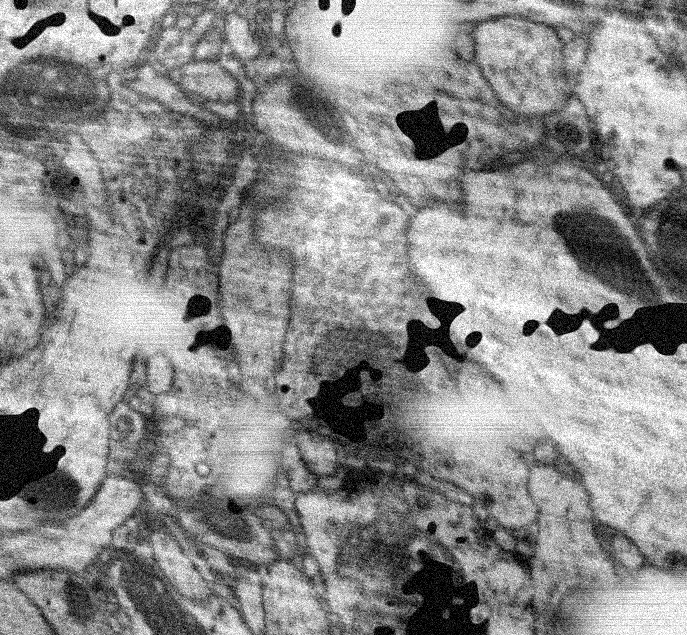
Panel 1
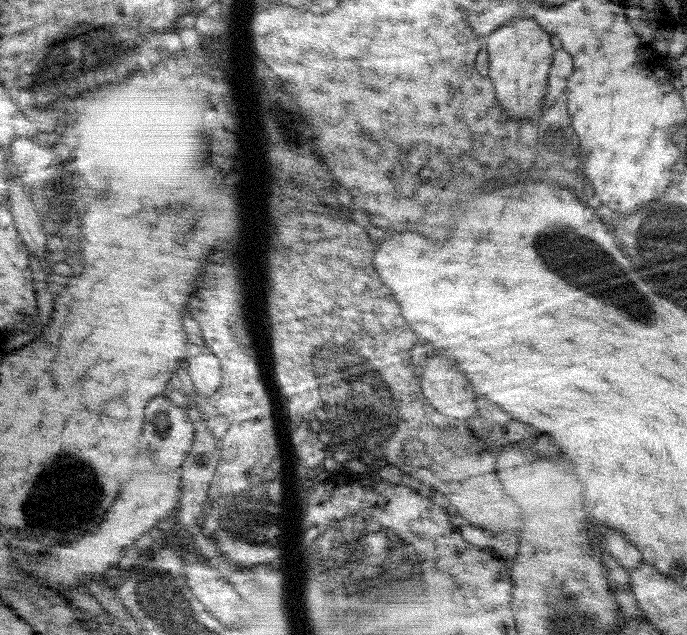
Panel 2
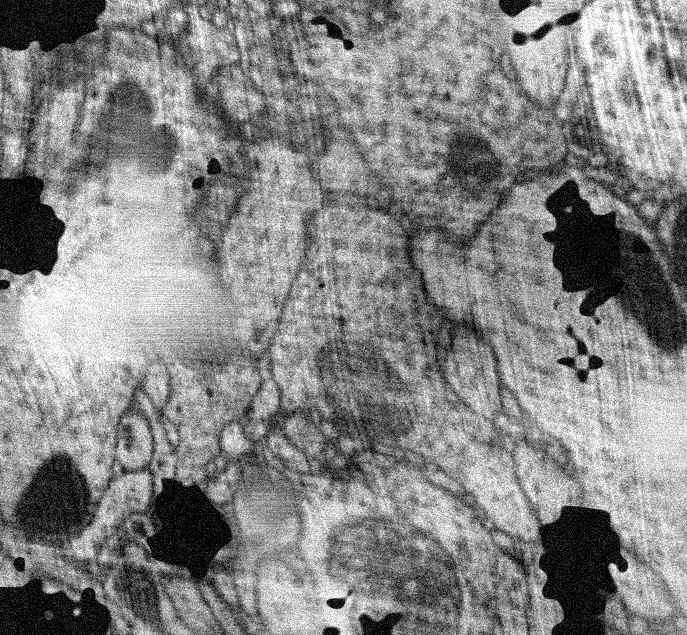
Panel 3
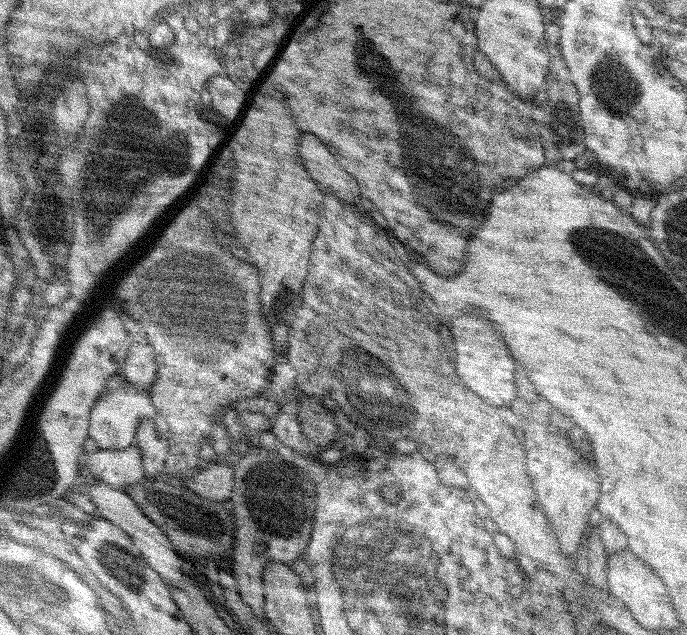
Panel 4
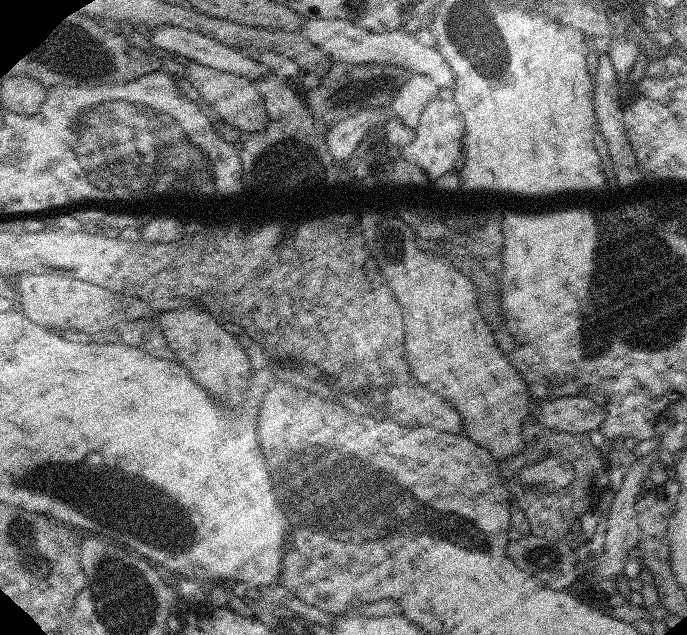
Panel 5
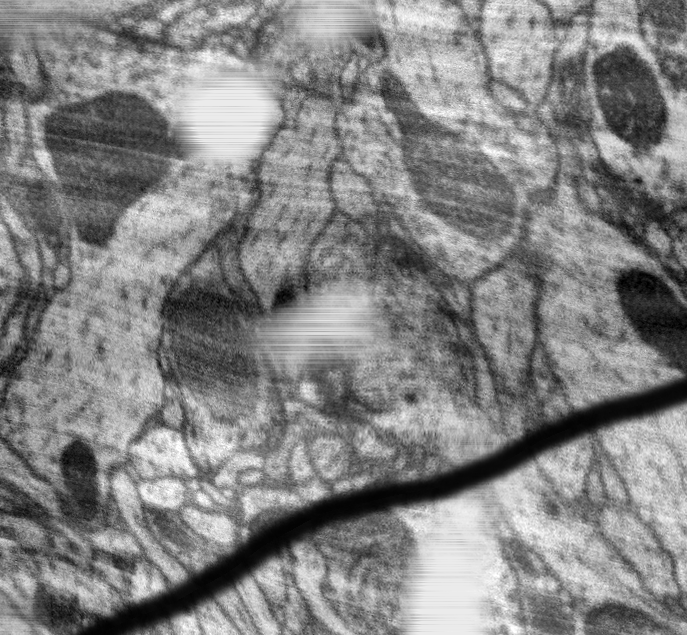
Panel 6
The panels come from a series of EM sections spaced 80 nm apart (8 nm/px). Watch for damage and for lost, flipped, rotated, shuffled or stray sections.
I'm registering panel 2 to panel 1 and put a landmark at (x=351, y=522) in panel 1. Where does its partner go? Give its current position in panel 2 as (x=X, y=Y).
(x=321, y=524)

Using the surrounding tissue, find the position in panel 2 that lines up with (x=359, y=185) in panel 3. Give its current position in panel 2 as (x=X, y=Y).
(x=311, y=190)

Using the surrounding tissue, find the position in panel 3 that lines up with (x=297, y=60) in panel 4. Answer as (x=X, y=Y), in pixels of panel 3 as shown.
(x=365, y=66)

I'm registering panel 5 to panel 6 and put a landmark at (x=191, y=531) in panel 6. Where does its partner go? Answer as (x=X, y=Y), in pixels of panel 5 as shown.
(x=374, y=99)

